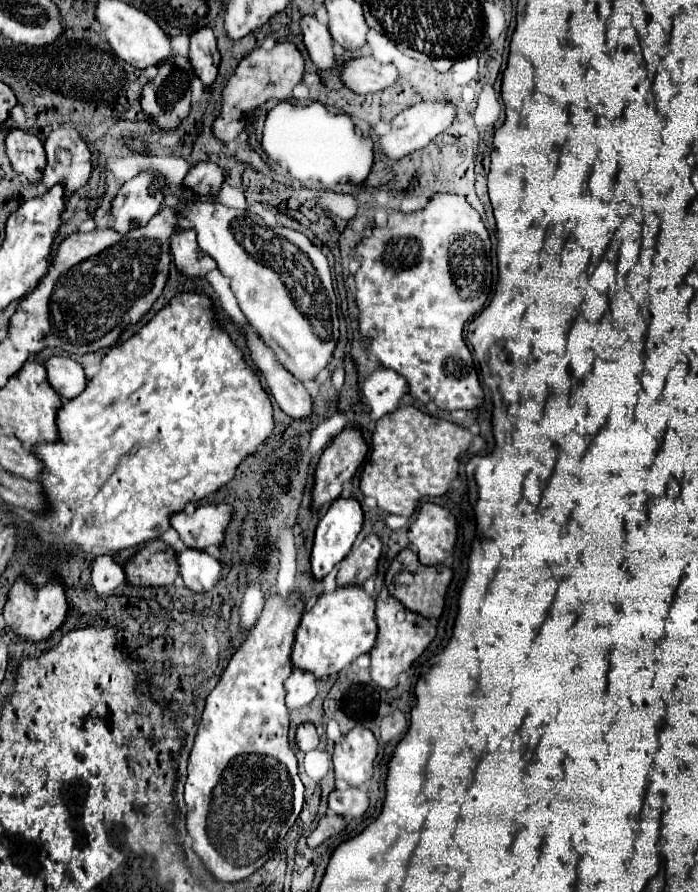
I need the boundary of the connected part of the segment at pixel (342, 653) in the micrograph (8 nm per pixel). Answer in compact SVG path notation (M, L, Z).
M363 585L337 587L331 593L323 593L317 605L303 613L293 645L293 667L311 671L317 679L329 677L353 663L361 653L371 651L375 637L375 597L367 595Z

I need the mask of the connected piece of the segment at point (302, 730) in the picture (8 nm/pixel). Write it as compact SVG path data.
M301 723L297 727L297 733L295 733L295 741L297 741L297 747L307 753L311 749L317 749L319 745L319 735L315 731L315 725L313 723Z

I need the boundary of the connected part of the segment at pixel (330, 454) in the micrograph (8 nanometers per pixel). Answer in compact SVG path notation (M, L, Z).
M351 423L351 425L345 425L345 429L333 439L333 443L323 451L321 459L319 459L319 465L315 469L315 485L313 485L313 509L319 511L323 509L327 503L331 503L333 499L337 499L343 491L343 483L347 483L357 467L363 463L365 455L367 455L367 443L361 435L361 427Z

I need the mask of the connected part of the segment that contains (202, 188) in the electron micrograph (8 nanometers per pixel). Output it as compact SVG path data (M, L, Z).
M209 161L197 163L183 179L183 187L195 191L197 197L207 199L209 195L217 195L223 185L223 171Z

